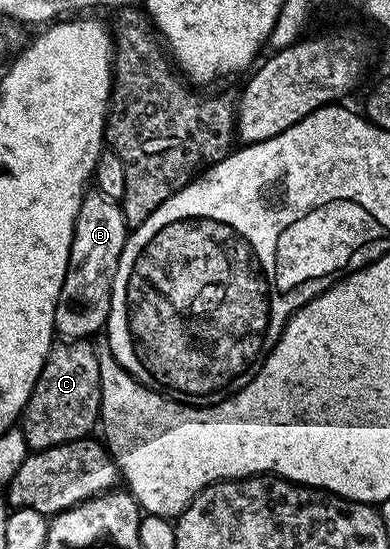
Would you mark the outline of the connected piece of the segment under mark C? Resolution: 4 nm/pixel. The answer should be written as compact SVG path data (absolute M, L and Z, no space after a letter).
M87 339L59 341L47 354L37 385L21 416L21 430L32 452L86 439L100 422L101 369L96 344Z

